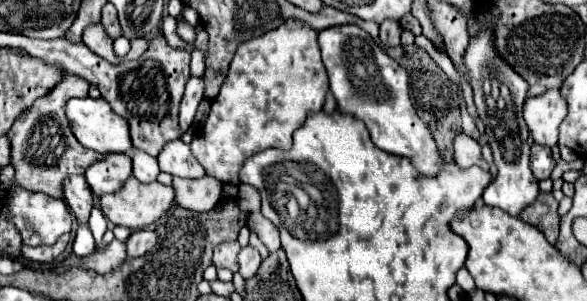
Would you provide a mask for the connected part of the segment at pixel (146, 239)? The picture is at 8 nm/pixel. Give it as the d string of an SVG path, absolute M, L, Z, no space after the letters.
M138 230L132 232L130 238L126 240L126 254L136 258L142 256L146 252L150 252L150 248L156 244L156 232L154 230Z

